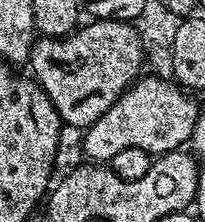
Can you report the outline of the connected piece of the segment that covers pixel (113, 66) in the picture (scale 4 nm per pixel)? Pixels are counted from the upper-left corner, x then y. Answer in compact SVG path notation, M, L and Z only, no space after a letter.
M109 20L87 22L87 26L79 25L74 33L67 34L64 38L39 37L31 47L28 59L28 66L34 69L32 71L34 81L52 100L56 112L67 127L85 128L100 120L100 116L104 116L104 112L108 112L108 108L116 104L119 96L130 89L132 83L139 77L138 69L144 66L142 43L138 40L137 29L131 23Z

